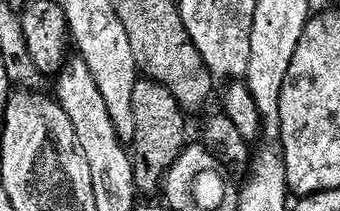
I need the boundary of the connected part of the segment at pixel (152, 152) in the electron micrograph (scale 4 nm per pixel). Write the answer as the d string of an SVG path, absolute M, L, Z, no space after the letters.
M151 79L137 80L134 87L134 139L131 144L138 162L138 177L148 185L159 186L162 178L189 144L188 121L178 99L162 83Z

